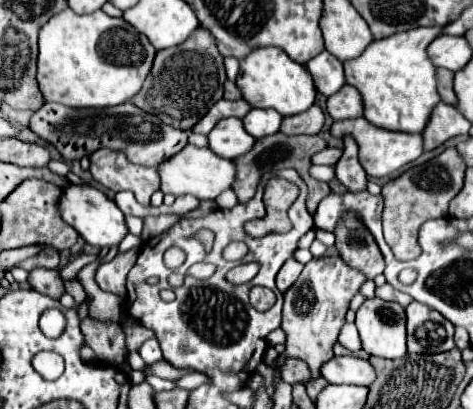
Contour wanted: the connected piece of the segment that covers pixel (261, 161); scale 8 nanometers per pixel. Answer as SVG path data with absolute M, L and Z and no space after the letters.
M277 132L273 136L265 136L261 140L255 142L255 146L243 156L243 158L235 158L235 166L237 166L237 180L235 180L235 186L233 186L233 192L237 194L239 202L249 202L255 194L255 188L259 184L259 178L265 170L271 170L271 168L295 168L301 178L307 182L309 186L309 198L307 198L307 210L309 214L315 214L317 210L317 204L323 196L329 194L329 184L327 182L319 182L315 180L311 174L309 174L309 168L311 168L311 156L325 150L327 148L327 142L321 138L321 136L287 136L283 132Z

